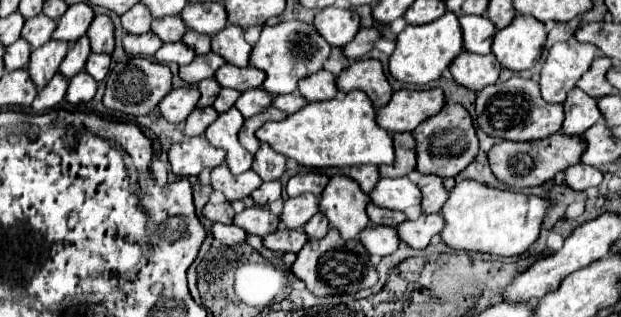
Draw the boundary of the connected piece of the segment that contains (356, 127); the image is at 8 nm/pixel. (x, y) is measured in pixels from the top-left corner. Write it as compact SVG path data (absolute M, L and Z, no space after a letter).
M357 90L325 102L309 102L281 122L265 122L265 126L257 130L257 138L285 158L315 170L329 166L347 168L353 164L381 166L395 160L391 136L377 126L373 104L369 104L369 98Z

